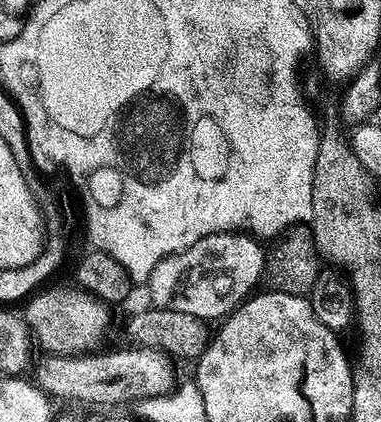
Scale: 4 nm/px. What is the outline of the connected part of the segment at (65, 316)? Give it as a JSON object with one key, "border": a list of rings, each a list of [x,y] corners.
{"border":[[[71,288],[42,289],[22,305],[21,317],[34,343],[50,355],[86,353],[90,349],[89,341],[97,339],[104,332],[109,318],[108,307],[102,301],[82,289]]]}

